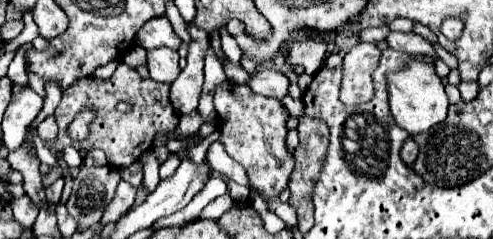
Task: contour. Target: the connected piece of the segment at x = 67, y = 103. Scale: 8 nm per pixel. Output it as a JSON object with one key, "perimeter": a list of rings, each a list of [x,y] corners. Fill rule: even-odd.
{"perimeter":[[[124,62],[116,68],[116,72],[112,74],[112,78],[108,80],[100,80],[100,78],[88,78],[88,80],[78,80],[78,84],[70,86],[58,108],[54,112],[56,122],[58,122],[58,138],[56,142],[46,144],[58,158],[62,158],[62,150],[66,146],[76,146],[80,148],[100,148],[106,152],[108,164],[116,166],[116,168],[126,168],[132,162],[136,162],[146,150],[152,148],[154,144],[154,136],[156,134],[174,134],[176,126],[178,126],[178,112],[174,110],[174,106],[168,100],[168,84],[160,84],[160,82],[152,82],[150,78],[140,78],[140,74],[126,66]],[[118,102],[126,102],[130,104],[130,110],[126,114],[120,114],[118,124],[106,124],[106,120],[110,120],[110,114],[114,114],[114,108]],[[86,106],[94,106],[94,110],[100,114],[100,118],[94,120],[94,132],[90,132],[82,142],[72,142],[72,138],[68,136],[68,126],[70,122],[78,116],[78,112]]]}

